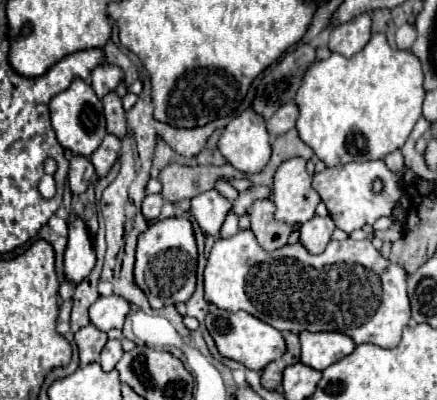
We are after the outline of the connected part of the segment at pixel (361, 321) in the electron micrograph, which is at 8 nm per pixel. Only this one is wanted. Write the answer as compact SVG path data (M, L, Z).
M250 229L238 231L232 237L218 239L208 255L204 269L204 293L206 301L224 311L246 311L260 321L276 327L278 331L338 331L354 339L354 343L374 343L378 347L396 347L400 333L410 321L410 301L406 293L406 271L400 265L382 259L372 241L330 241L324 253L312 255L298 241L278 247L276 251L264 251Z

